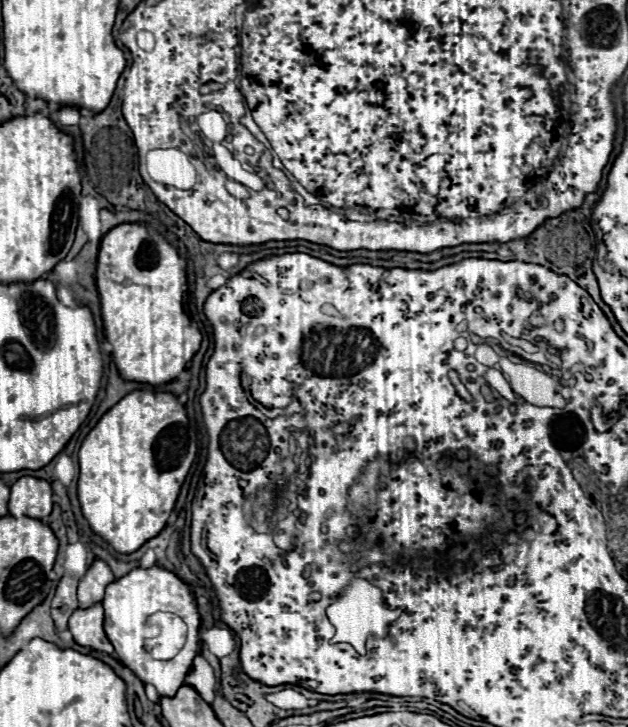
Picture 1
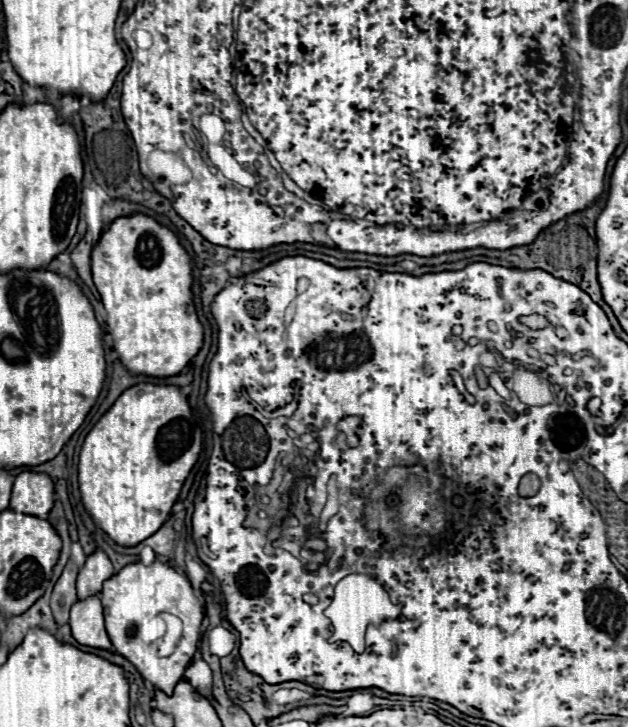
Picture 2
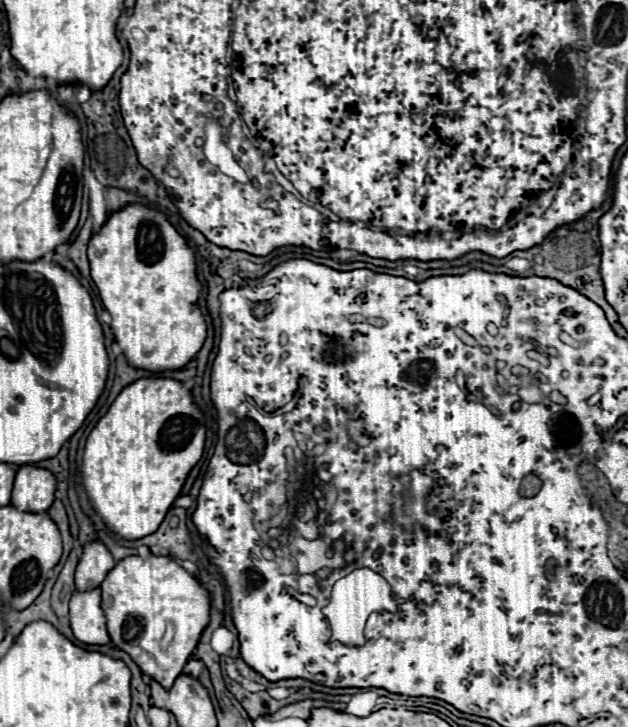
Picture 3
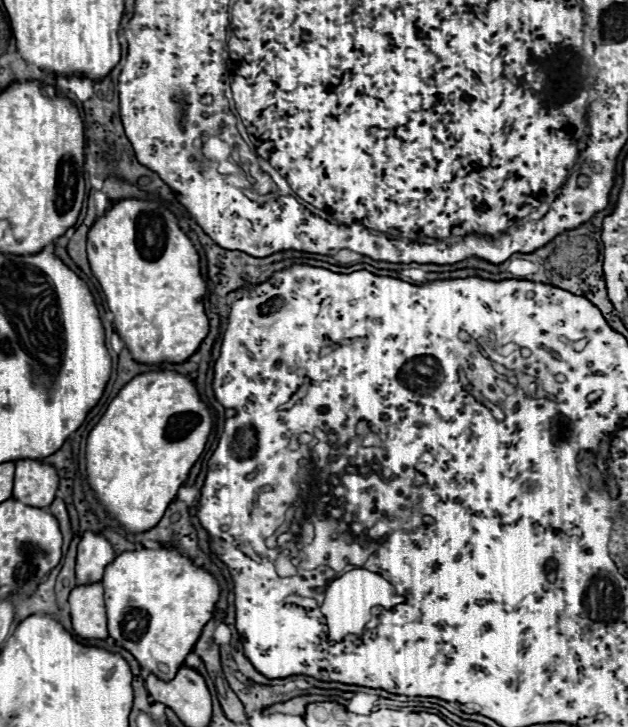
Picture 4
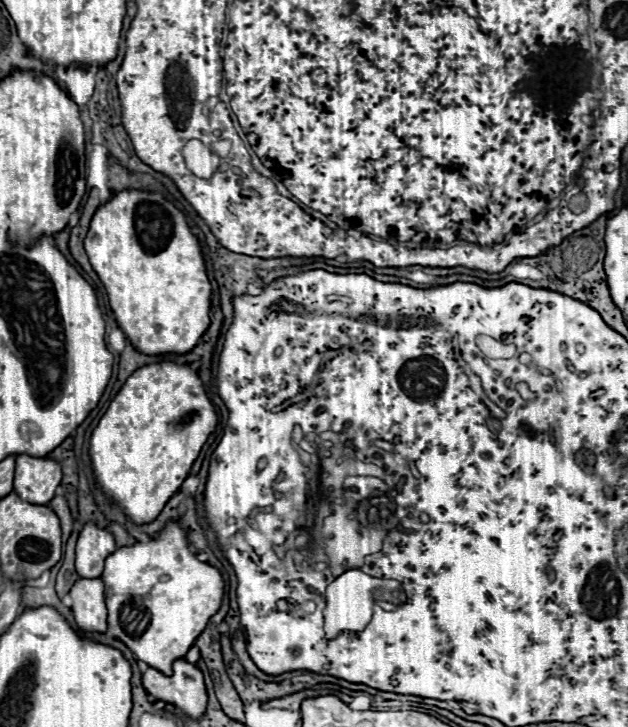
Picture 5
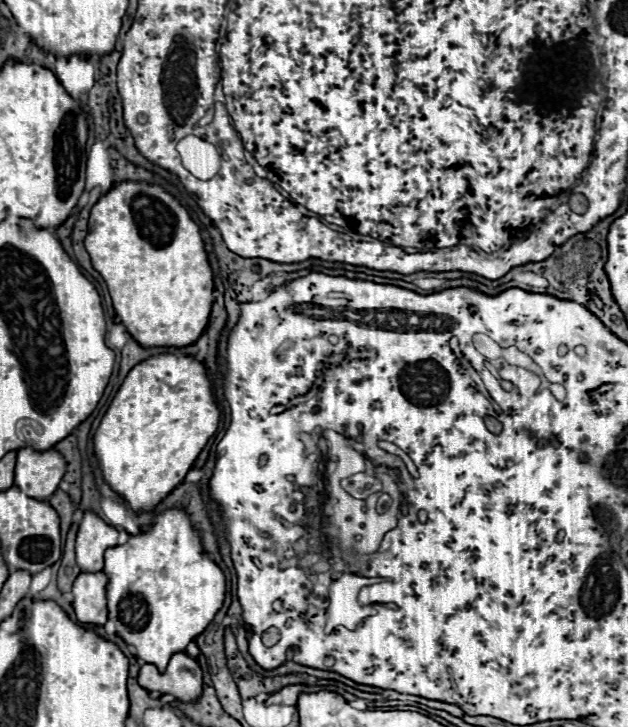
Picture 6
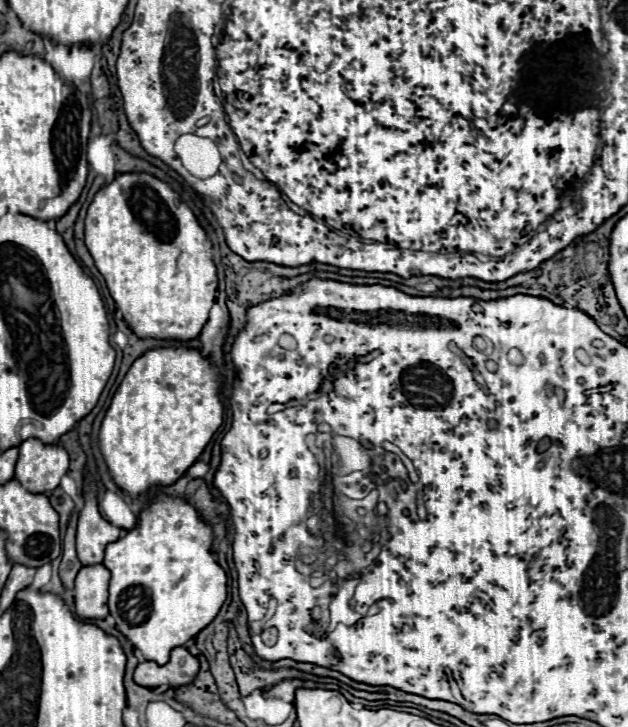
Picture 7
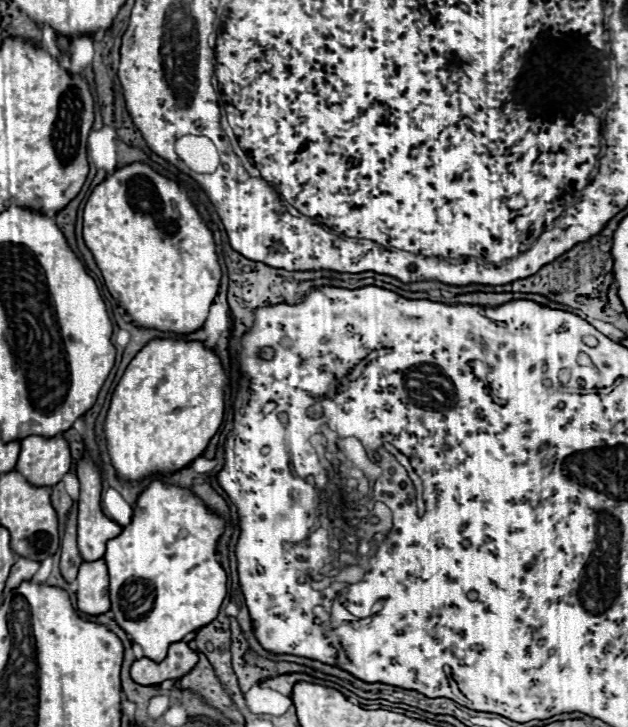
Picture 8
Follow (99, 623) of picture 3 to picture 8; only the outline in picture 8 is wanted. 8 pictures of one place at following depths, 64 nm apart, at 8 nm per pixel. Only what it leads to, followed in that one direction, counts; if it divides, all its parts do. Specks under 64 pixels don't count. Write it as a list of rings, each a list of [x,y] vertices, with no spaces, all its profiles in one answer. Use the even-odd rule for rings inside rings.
[[[104,560],[82,562],[78,572],[78,610],[90,616],[98,616],[110,610],[108,598],[108,570]]]

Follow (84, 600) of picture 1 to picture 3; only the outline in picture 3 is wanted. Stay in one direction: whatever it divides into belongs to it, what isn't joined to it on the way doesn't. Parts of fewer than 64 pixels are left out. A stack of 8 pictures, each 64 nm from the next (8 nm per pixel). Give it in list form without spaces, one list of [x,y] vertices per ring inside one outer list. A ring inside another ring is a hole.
[[[100,542],[86,544],[80,564],[76,568],[76,590],[88,592],[98,588],[112,568],[114,568],[114,558],[104,544]]]

